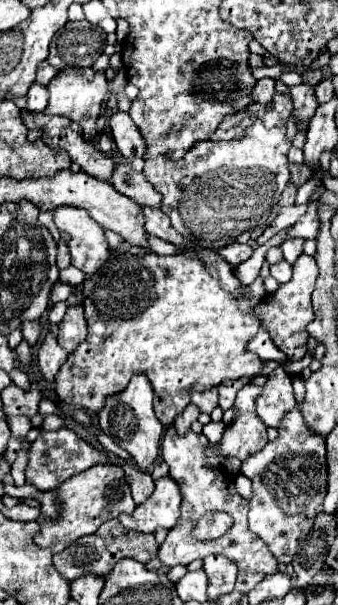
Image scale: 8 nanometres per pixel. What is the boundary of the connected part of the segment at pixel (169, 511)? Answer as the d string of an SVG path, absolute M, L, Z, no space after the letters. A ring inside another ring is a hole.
M160 478L156 480L154 494L132 514L122 514L118 520L124 528L140 530L140 532L154 532L158 526L172 528L180 518L180 502L182 494L172 482L172 478Z

